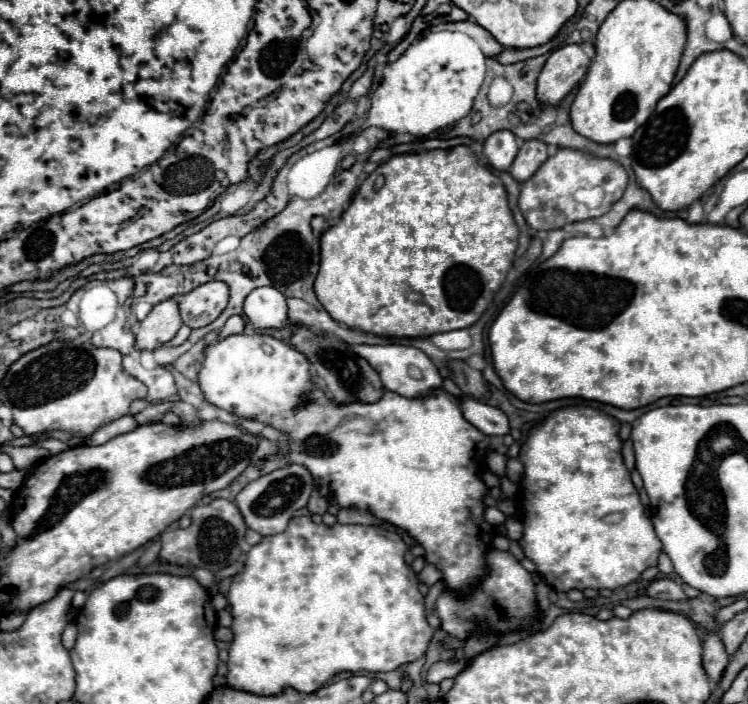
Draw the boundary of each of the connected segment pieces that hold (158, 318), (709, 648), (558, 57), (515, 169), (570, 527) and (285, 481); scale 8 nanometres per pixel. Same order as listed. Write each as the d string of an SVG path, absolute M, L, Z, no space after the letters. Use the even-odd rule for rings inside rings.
M174 298L164 300L152 308L152 312L138 324L136 342L138 350L156 350L170 342L180 330L182 320L178 314L178 302Z
M710 634L704 640L704 670L712 684L718 684L718 680L724 674L724 668L728 666L728 654L724 650L722 640L716 634Z
M568 44L560 50L556 50L544 64L536 96L540 104L560 104L586 76L586 70L590 66L590 58L584 54L582 46Z
M528 140L522 144L508 172L514 176L514 180L524 182L530 176L534 176L534 172L544 164L546 158L548 158L548 146L540 140Z
M570 406L570 408L560 408L552 414L548 414L548 418L532 428L528 442L522 446L520 450L520 460L524 464L524 488L521 490L522 495L522 524L524 524L524 538L520 542L520 546L524 548L526 558L530 558L538 572L546 578L546 582L550 586L554 586L560 592L568 592L568 590L586 590L586 588L594 588L594 590L602 590L602 588L618 588L630 582L636 582L640 578L640 574L648 568L648 566L656 566L658 556L662 552L662 542L658 540L658 536L654 534L654 526L650 522L650 518L644 514L644 506L640 502L638 490L634 488L632 480L630 480L630 472L626 470L624 462L622 462L622 442L618 438L618 430L620 430L620 422L600 410L588 408L588 406Z
M290 464L290 466L284 466L280 470L274 470L266 476L260 476L254 482L250 482L236 496L234 502L238 504L248 528L256 530L262 536L270 536L270 534L278 534L278 532L286 530L286 524L290 522L292 514L308 504L312 490L314 490L314 484L312 484L310 472L304 466Z

